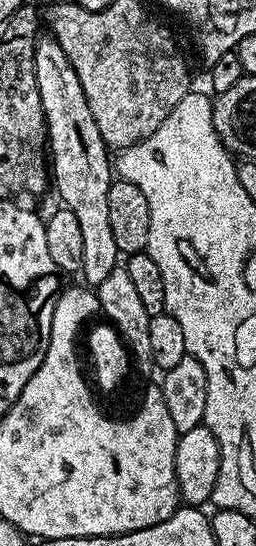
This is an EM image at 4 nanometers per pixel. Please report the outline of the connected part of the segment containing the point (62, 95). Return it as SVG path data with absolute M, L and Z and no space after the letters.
M50 35L43 36L35 42L35 78L45 118L45 141L49 146L49 173L53 178L53 189L55 185L60 199L63 200L60 201L62 208L73 211L73 216L77 219L81 230L82 254L79 273L87 280L84 282L88 286L98 287L101 283L105 283L105 278L113 275L113 271L121 265L121 254L117 242L113 240L113 230L109 223L109 187L113 180L113 157L110 157L112 154L109 152L109 146L103 141L101 131L97 127L97 119L93 119L93 111L85 99L79 73L73 71L65 51L61 51L61 43L57 43Z

